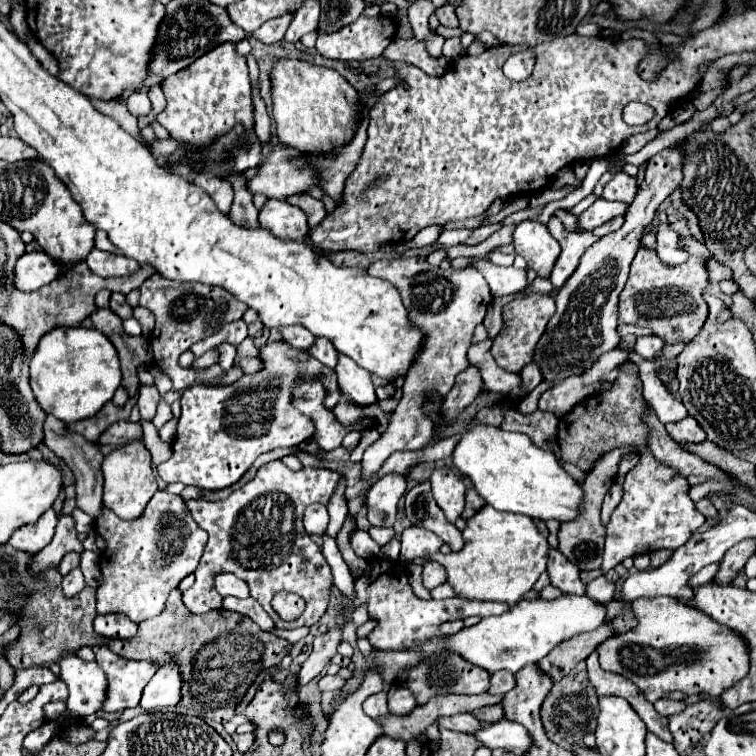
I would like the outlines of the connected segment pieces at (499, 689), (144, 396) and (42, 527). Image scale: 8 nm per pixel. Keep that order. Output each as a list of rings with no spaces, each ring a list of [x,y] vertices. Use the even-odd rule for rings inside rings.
[[[495,672],[491,676],[491,686],[489,686],[489,694],[507,694],[509,690],[513,690],[515,686],[515,676],[509,672]]]
[[[143,386],[139,388],[139,400],[137,400],[137,406],[141,410],[141,420],[145,422],[151,422],[155,418],[155,412],[157,412],[157,404],[159,404],[161,396],[157,392],[157,388],[151,388],[151,386]]]
[[[49,508],[35,524],[21,526],[21,530],[15,530],[9,538],[9,544],[17,550],[37,554],[51,542],[55,526],[57,526],[57,514],[53,508]]]

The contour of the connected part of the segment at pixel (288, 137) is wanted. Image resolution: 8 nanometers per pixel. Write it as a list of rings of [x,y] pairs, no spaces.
[[[279,58],[269,78],[279,142],[309,154],[325,154],[333,146],[343,146],[353,138],[359,124],[359,94],[337,70],[303,60]]]

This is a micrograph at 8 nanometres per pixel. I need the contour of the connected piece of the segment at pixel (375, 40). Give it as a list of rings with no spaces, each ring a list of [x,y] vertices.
[[[359,16],[353,24],[333,34],[319,32],[315,48],[321,56],[333,60],[369,60],[383,54],[395,32],[397,24],[391,16]]]

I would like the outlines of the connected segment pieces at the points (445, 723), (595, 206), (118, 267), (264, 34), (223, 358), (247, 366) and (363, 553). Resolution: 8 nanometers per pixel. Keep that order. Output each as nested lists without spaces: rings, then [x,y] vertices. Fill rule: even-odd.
[[[455,714],[455,716],[439,716],[437,726],[453,730],[453,732],[473,734],[475,730],[481,728],[481,722],[473,714]]]
[[[599,198],[583,214],[579,214],[579,224],[581,228],[591,230],[607,220],[613,220],[615,216],[623,216],[627,208],[629,208],[627,202],[609,202],[605,198]]]
[[[93,248],[87,256],[87,266],[93,274],[101,278],[111,278],[111,276],[129,276],[139,270],[139,262],[133,262],[131,258],[125,258],[123,254],[111,254]]]
[[[293,12],[289,14],[283,14],[279,18],[273,18],[273,20],[267,20],[261,28],[257,28],[251,36],[255,36],[257,40],[265,42],[265,44],[275,44],[279,40],[283,40],[285,36],[285,30],[289,28],[289,22],[293,20]]]
[[[221,344],[217,350],[219,350],[219,364],[221,364],[225,370],[233,368],[233,364],[235,364],[235,346],[231,346],[231,344]]]
[[[244,358],[237,365],[244,373],[251,374],[263,370],[261,358]]]
[[[359,528],[353,530],[351,534],[351,548],[361,558],[377,558],[381,554],[381,546],[369,536],[369,532],[359,530]]]

